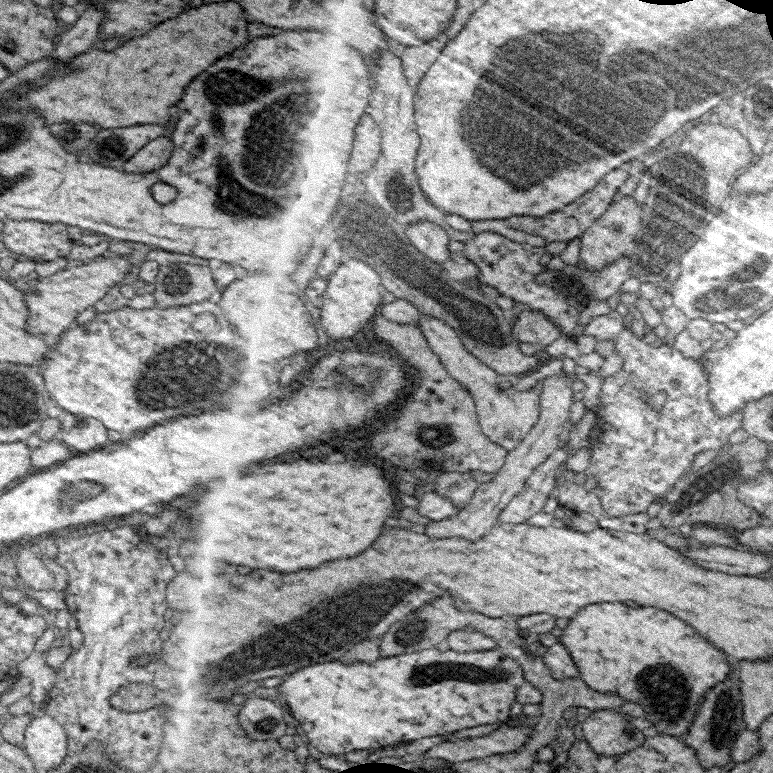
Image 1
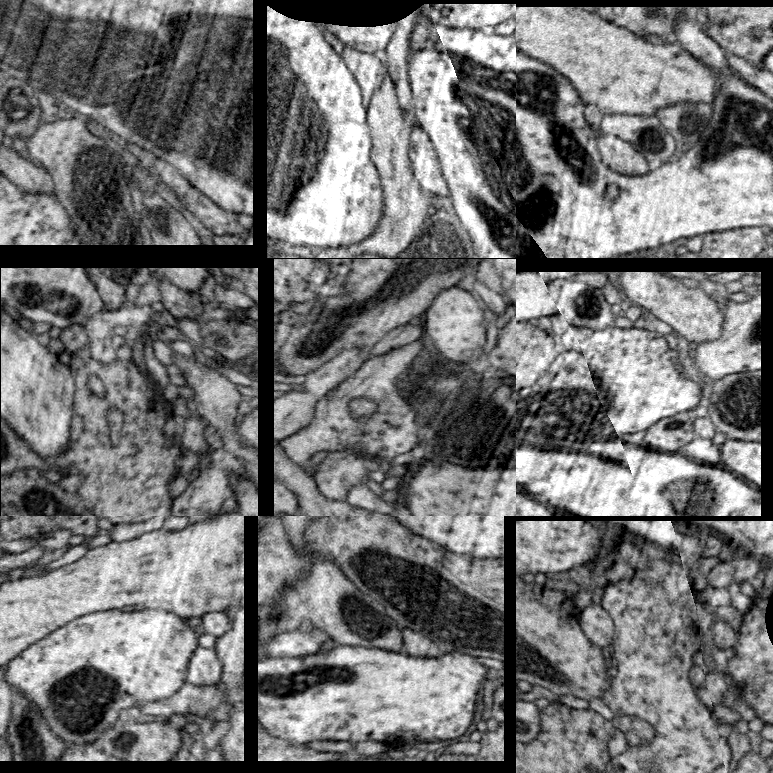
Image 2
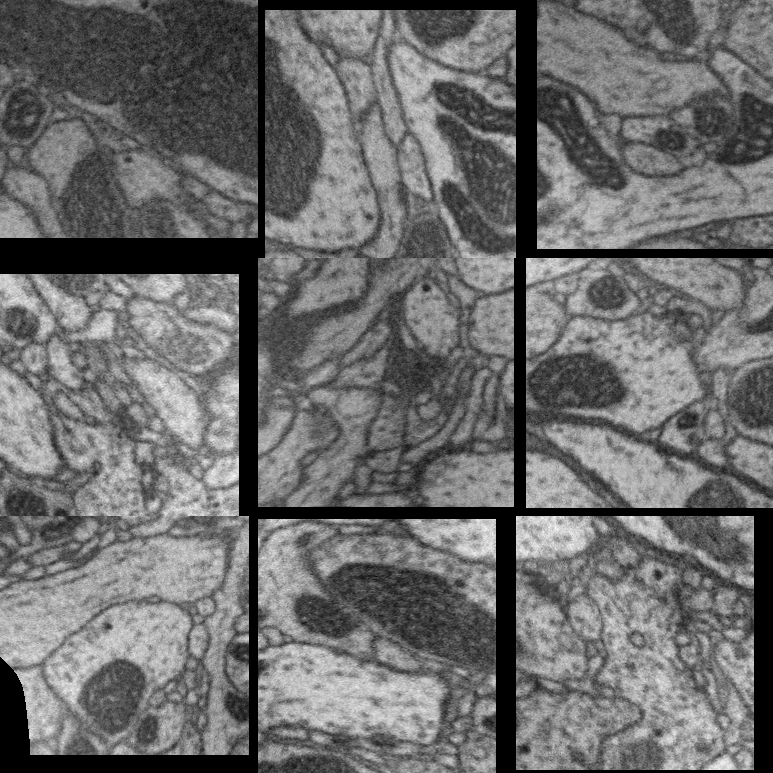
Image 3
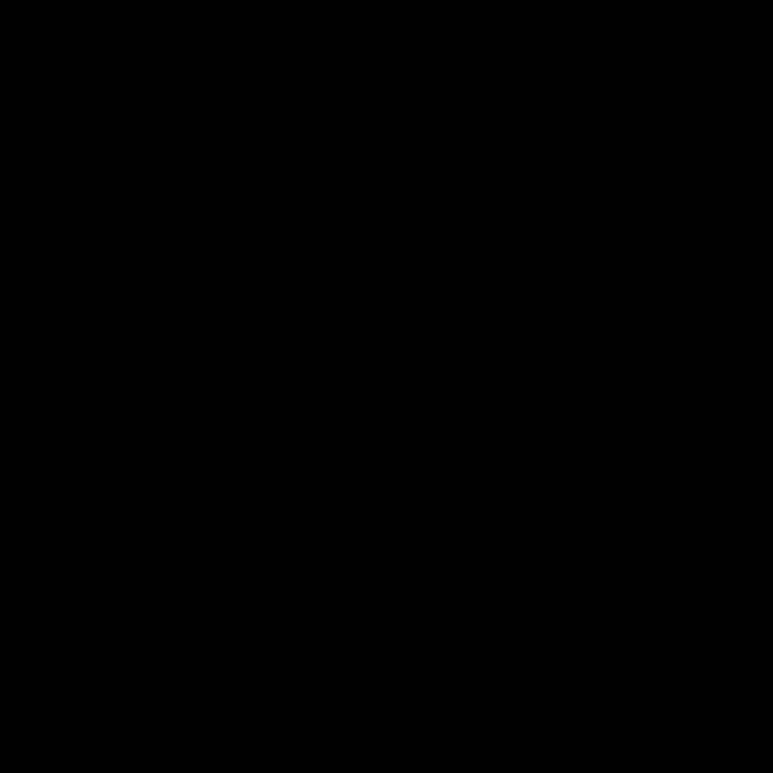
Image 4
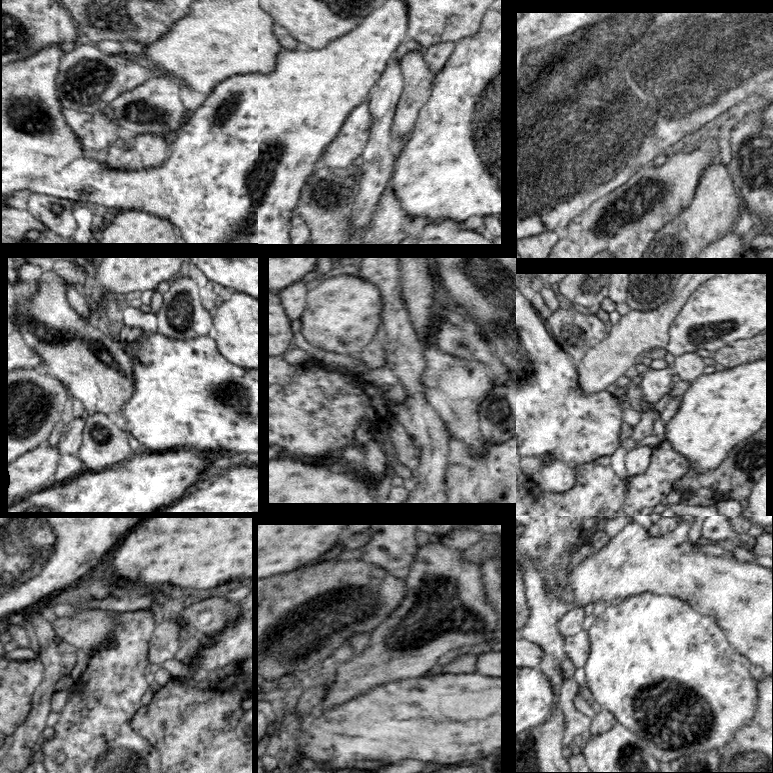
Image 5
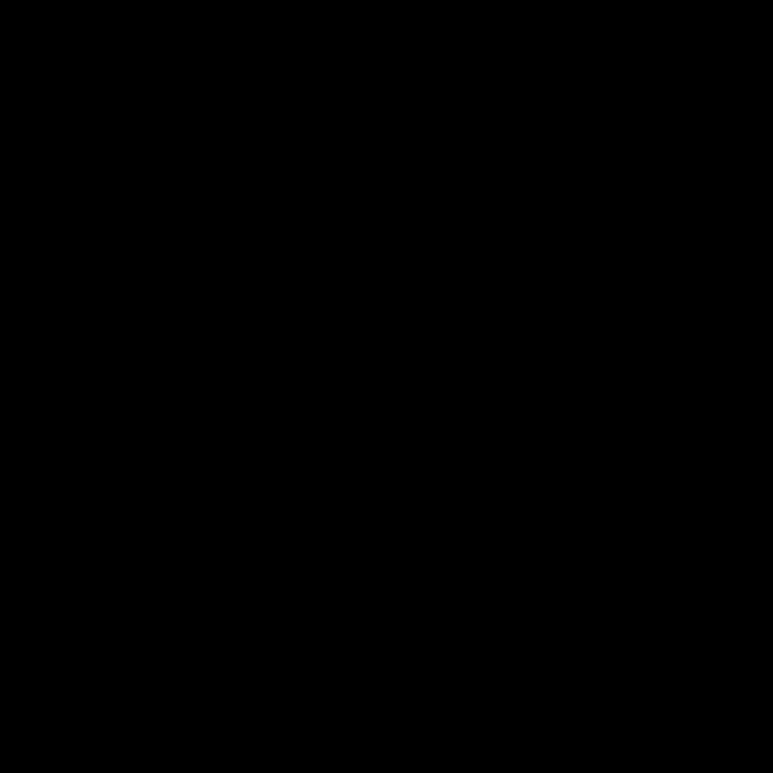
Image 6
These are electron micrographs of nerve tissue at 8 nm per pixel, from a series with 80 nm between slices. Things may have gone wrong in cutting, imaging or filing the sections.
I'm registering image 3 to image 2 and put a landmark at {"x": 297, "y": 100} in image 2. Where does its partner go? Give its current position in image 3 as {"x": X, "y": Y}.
{"x": 288, "y": 98}

